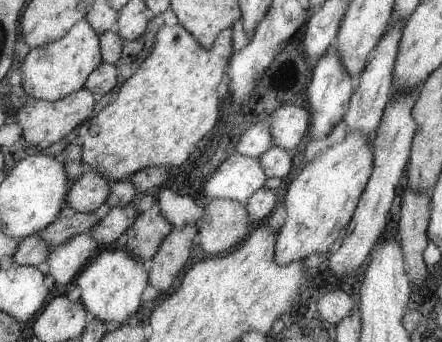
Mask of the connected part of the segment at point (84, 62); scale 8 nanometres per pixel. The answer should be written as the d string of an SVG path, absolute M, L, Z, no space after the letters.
M84 19L66 37L51 45L33 48L25 59L17 61L16 68L21 70L20 86L29 98L49 102L66 98L82 90L87 76L102 62L116 65L121 59L124 42L115 29L98 35Z

